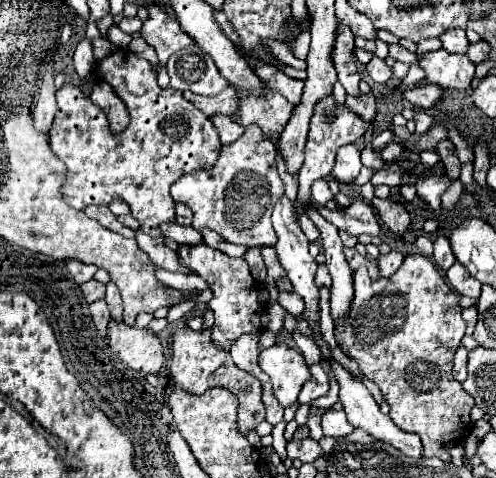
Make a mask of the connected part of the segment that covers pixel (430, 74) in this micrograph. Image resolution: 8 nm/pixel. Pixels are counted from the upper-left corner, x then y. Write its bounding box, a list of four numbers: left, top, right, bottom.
[416,48,476,88]

